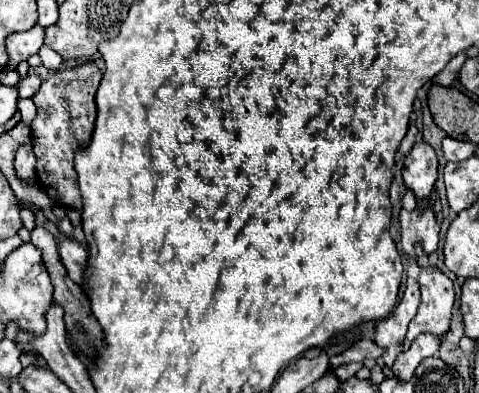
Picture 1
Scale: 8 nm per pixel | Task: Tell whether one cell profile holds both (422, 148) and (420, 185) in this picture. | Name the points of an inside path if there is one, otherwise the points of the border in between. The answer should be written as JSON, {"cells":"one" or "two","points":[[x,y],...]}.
{"cells":"one","points":[[418,167]]}

